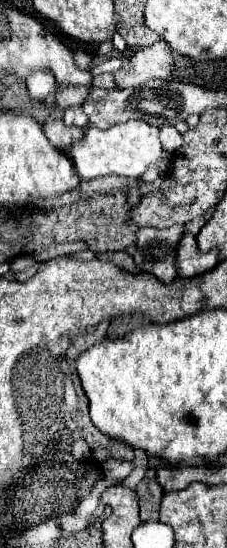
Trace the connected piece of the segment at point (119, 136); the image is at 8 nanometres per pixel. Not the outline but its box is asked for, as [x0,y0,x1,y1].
[69,119,169,181]

